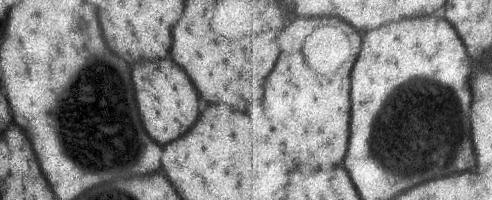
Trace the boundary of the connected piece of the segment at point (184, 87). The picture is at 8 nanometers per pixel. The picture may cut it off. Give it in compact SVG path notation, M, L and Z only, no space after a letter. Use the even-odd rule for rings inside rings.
M139 60L131 68L131 80L135 88L137 110L147 134L157 144L167 144L187 132L199 114L197 92L187 80L185 72L167 60Z

